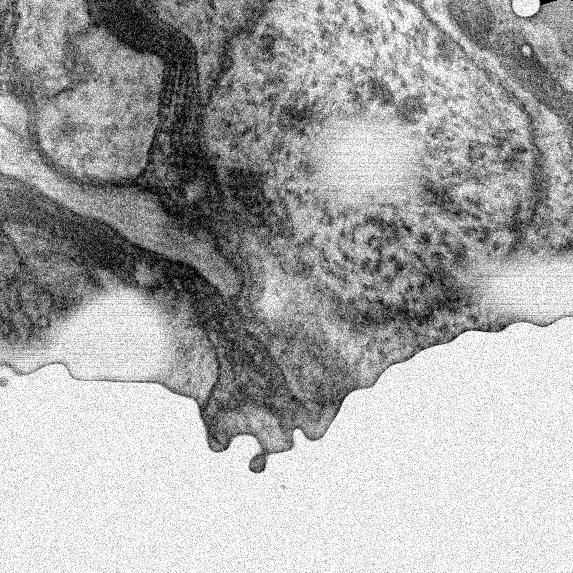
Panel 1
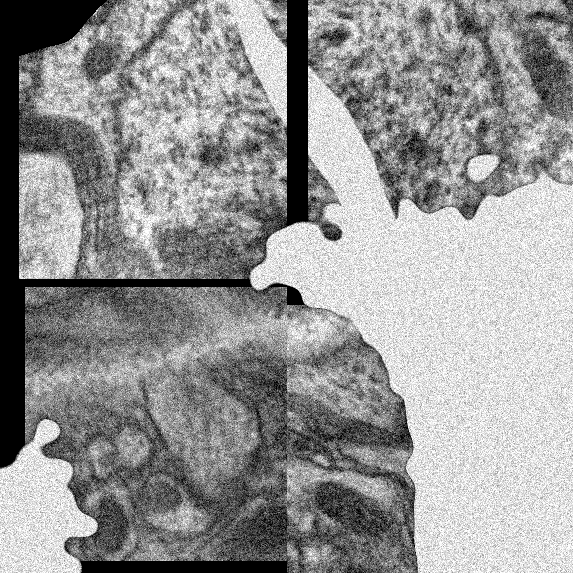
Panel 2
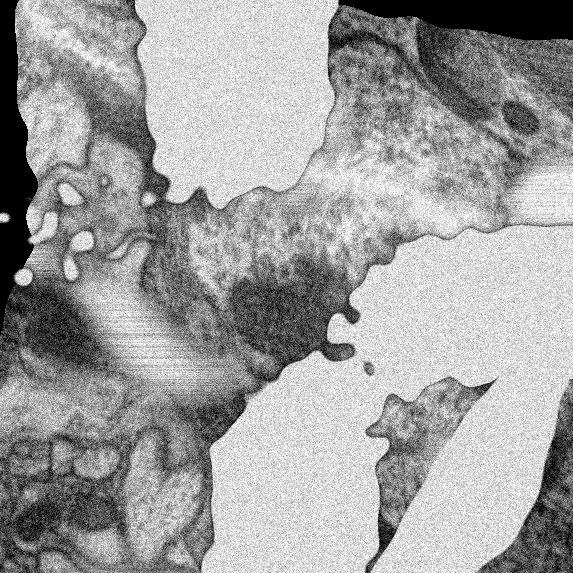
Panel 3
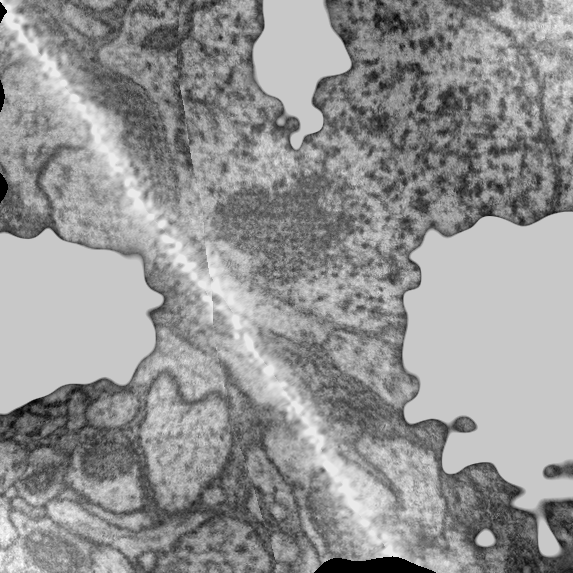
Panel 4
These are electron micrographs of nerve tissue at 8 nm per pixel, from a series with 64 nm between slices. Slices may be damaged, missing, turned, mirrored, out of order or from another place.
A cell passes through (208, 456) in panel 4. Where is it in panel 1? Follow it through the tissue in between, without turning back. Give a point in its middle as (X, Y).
(175, 359)

